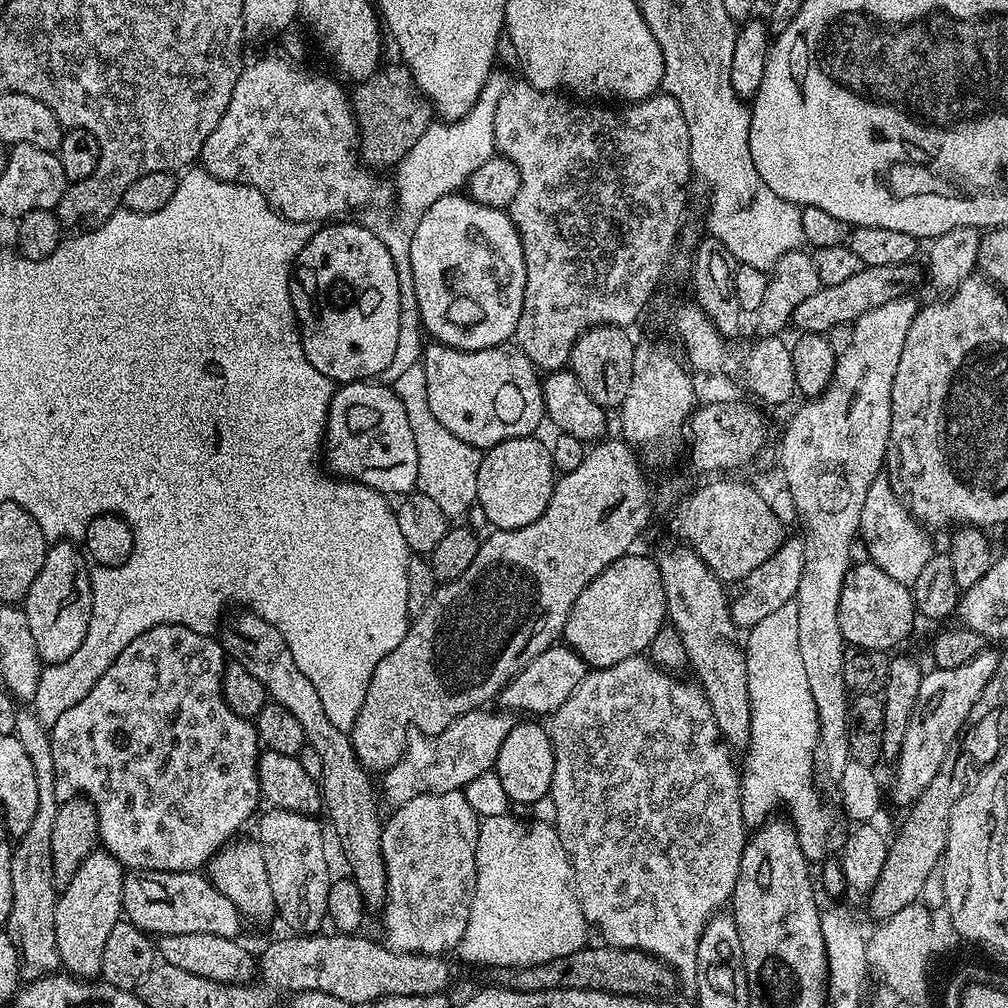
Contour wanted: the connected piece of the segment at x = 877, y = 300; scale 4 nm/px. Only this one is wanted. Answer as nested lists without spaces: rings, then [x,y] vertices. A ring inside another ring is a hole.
[[[909,262],[899,264],[891,268],[890,266],[870,266],[869,268],[861,266],[851,278],[846,278],[846,282],[838,282],[838,286],[821,286],[814,294],[810,294],[810,298],[806,298],[806,302],[802,302],[798,306],[798,310],[794,310],[792,315],[792,324],[800,327],[801,333],[818,332],[826,334],[834,326],[839,324],[855,324],[858,318],[862,318],[862,314],[866,314],[870,310],[874,310],[878,306],[882,306],[886,302],[896,299],[897,296],[907,296],[913,290],[912,287],[919,282],[920,276],[922,280],[922,268],[919,263]]]

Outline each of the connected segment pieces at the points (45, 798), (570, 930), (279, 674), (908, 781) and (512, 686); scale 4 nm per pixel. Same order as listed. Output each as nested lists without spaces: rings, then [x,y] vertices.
[[[15,724],[16,737],[25,747],[34,774],[38,780],[38,808],[26,834],[19,837],[11,856],[11,912],[4,925],[8,937],[14,943],[18,954],[18,966],[23,981],[40,980],[51,975],[59,967],[56,931],[54,930],[54,910],[58,890],[53,878],[52,855],[50,854],[51,831],[60,801],[54,794],[54,764],[51,735],[47,727],[37,724]]]
[[[507,814],[502,817],[490,817],[481,819],[478,836],[478,846],[476,847],[476,889],[472,895],[472,905],[468,915],[468,925],[464,931],[464,936],[460,940],[458,949],[472,964],[479,966],[491,966],[493,968],[525,968],[531,964],[545,964],[554,958],[562,958],[566,954],[574,954],[580,948],[585,947],[584,940],[590,933],[590,925],[584,916],[584,911],[580,905],[580,895],[576,893],[576,877],[572,874],[572,864],[568,861],[568,852],[562,846],[558,838],[555,827],[544,824],[541,820],[525,818],[519,820],[514,814]]]
[[[240,610],[232,621],[227,621],[223,629],[222,643],[224,651],[235,663],[246,666],[258,682],[268,692],[268,699],[278,706],[286,706],[298,723],[302,725],[307,747],[318,750],[322,758],[322,808],[332,819],[332,828],[344,847],[344,856],[352,867],[350,878],[357,884],[364,899],[365,909],[383,909],[388,899],[388,879],[386,866],[382,858],[382,815],[376,805],[378,792],[372,789],[373,777],[367,768],[363,768],[360,759],[354,754],[349,733],[338,730],[334,722],[322,707],[322,698],[318,698],[318,690],[314,690],[310,678],[298,670],[298,662],[294,662],[294,654],[286,646],[282,634],[270,622],[263,620],[258,613],[251,610]]]
[[[981,650],[973,660],[959,664],[953,668],[933,667],[932,672],[925,671],[918,686],[918,702],[914,706],[914,714],[906,726],[906,734],[902,738],[900,754],[895,761],[896,777],[892,780],[892,800],[896,804],[911,806],[930,786],[934,774],[942,766],[946,754],[956,743],[956,737],[968,723],[968,715],[978,702],[978,694],[986,690],[986,682],[994,674],[998,666],[998,655],[995,651]]]
[[[567,646],[550,647],[538,654],[538,658],[531,660],[516,678],[500,691],[499,707],[512,714],[516,714],[516,711],[554,713],[563,706],[566,698],[570,698],[570,694],[574,694],[574,690],[578,690],[578,686],[582,686],[589,671],[589,664],[574,649]]]

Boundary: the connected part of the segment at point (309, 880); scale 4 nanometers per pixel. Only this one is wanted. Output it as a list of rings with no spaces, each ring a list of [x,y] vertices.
[[[269,807],[268,813],[260,820],[259,843],[264,849],[266,874],[270,874],[270,890],[274,890],[274,902],[279,919],[284,919],[287,931],[301,936],[310,936],[321,931],[326,924],[327,895],[334,881],[333,874],[328,873],[328,856],[324,853],[324,836],[320,833],[320,824],[315,815],[307,816],[301,812],[291,812],[286,808]]]

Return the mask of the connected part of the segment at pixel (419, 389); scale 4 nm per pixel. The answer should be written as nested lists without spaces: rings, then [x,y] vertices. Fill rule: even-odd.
[[[416,363],[399,375],[391,384],[398,394],[402,406],[406,406],[406,414],[410,418],[410,430],[414,430],[414,446],[418,446],[418,478],[416,488],[426,494],[447,514],[449,518],[467,517],[472,504],[476,503],[478,494],[478,466],[482,455],[481,449],[472,444],[462,442],[430,410],[430,402],[426,402],[426,370],[423,363]]]

